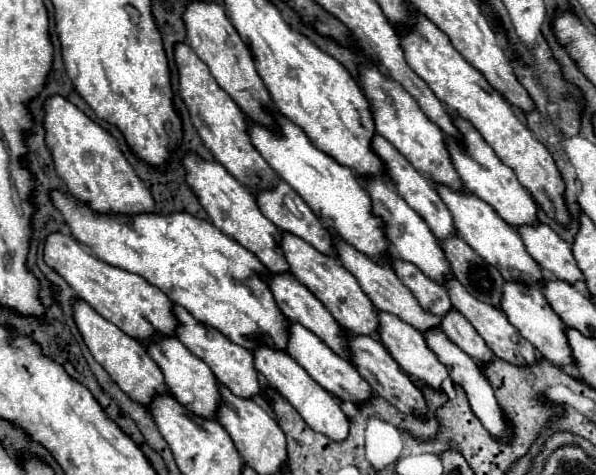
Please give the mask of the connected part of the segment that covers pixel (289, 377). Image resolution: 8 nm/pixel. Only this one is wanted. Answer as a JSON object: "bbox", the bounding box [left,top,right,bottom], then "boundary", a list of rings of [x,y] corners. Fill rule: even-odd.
{"bbox":[253,345,349,441],"boundary":[[[257,345],[257,349],[253,349],[253,363],[255,369],[267,379],[267,383],[271,387],[275,387],[303,417],[303,421],[317,433],[327,435],[329,439],[335,441],[343,441],[349,433],[349,419],[347,415],[341,411],[341,405],[335,403],[333,395],[327,393],[317,381],[313,381],[309,377],[309,373],[287,353],[281,349],[273,349],[269,345]]]}

